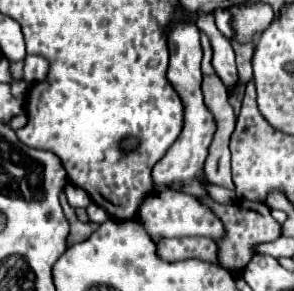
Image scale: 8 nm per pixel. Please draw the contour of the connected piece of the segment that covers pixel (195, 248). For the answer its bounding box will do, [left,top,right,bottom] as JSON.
[157,237,218,263]

